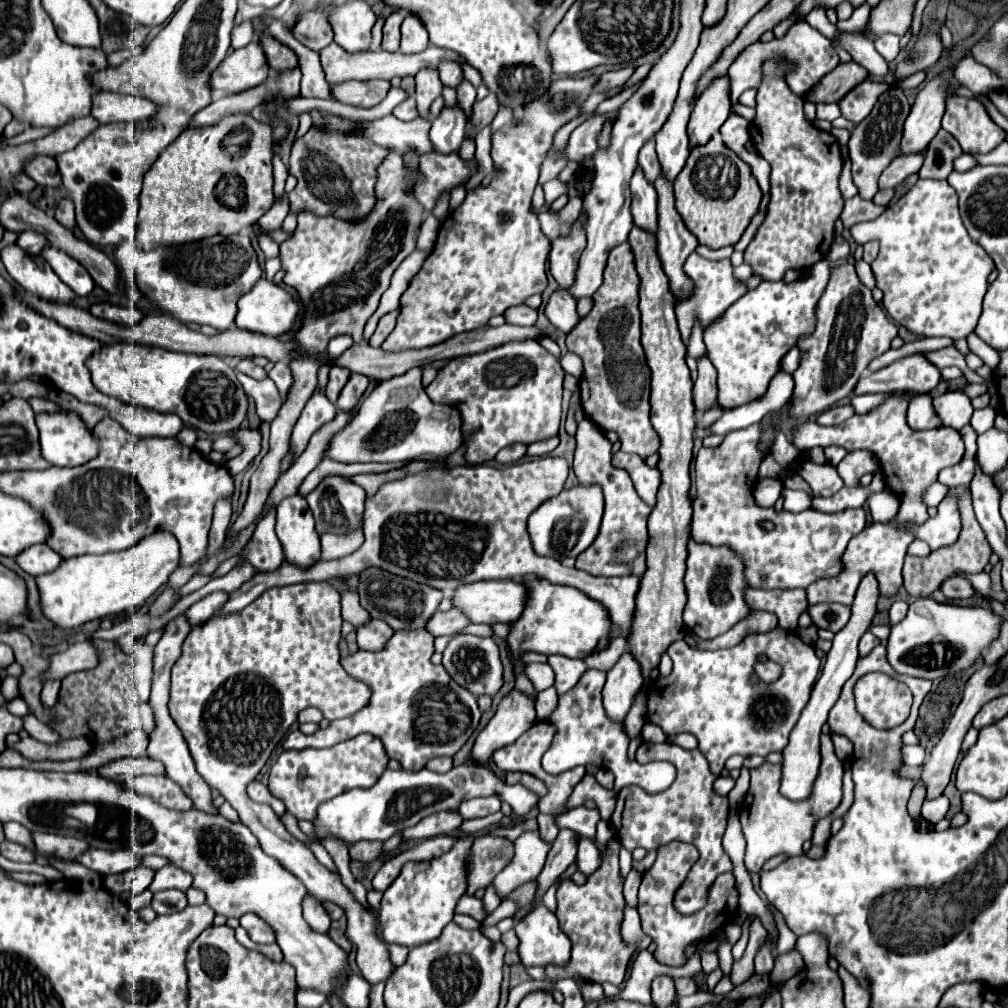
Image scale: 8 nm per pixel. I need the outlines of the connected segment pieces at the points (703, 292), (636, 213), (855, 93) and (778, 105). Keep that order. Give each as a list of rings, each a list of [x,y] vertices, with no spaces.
[[[693,252],[693,254],[687,258],[683,270],[685,270],[685,274],[695,282],[695,292],[693,292],[693,296],[689,298],[689,302],[677,304],[679,330],[681,330],[683,340],[687,342],[695,316],[699,316],[699,318],[701,318],[701,324],[707,326],[709,322],[713,322],[715,318],[719,318],[737,298],[741,298],[741,296],[747,292],[747,288],[745,288],[743,282],[739,282],[739,280],[733,278],[733,268],[731,268],[729,260],[711,262],[711,260],[705,260],[705,258],[701,258],[699,254]]]
[[[639,168],[635,170],[635,176],[633,176],[631,198],[633,198],[631,212],[633,212],[635,226],[655,234],[655,230],[657,230],[657,192],[645,180],[645,176],[641,174]]]
[[[871,78],[863,80],[859,86],[855,86],[851,92],[845,94],[845,98],[841,98],[839,106],[841,106],[841,114],[851,120],[853,124],[859,124],[863,118],[869,116],[871,108],[875,106],[875,100],[881,92],[887,90],[885,82],[875,82]]]
[[[769,60],[765,64],[765,80],[761,80],[761,88],[757,92],[757,114],[749,126],[751,140],[755,144],[755,150],[761,158],[765,158],[771,166],[771,200],[763,218],[763,224],[757,228],[753,240],[745,248],[743,262],[751,266],[753,276],[759,276],[761,280],[777,282],[785,276],[787,270],[803,270],[811,268],[815,262],[823,260],[829,254],[831,242],[833,242],[833,226],[835,220],[843,212],[843,198],[837,188],[837,180],[841,174],[843,158],[841,158],[841,146],[837,138],[829,132],[817,130],[803,114],[803,100],[791,92],[791,88],[785,84],[785,60]]]

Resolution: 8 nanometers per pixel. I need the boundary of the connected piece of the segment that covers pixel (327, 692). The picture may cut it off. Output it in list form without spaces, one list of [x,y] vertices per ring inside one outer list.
[[[301,582],[293,586],[277,586],[265,590],[253,604],[249,604],[243,612],[217,616],[215,620],[207,620],[205,626],[195,626],[183,642],[183,650],[179,660],[171,670],[171,692],[169,692],[169,712],[177,726],[183,730],[189,752],[193,756],[195,768],[201,778],[215,790],[219,790],[225,800],[237,810],[241,822],[257,836],[263,852],[273,856],[283,868],[293,872],[307,890],[319,900],[331,900],[345,908],[347,914],[347,938],[357,946],[357,966],[365,980],[371,984],[385,982],[395,966],[389,960],[387,942],[377,934],[379,932],[379,916],[377,912],[365,910],[353,894],[343,886],[341,878],[329,872],[325,866],[317,862],[313,852],[297,838],[293,838],[279,816],[259,802],[253,802],[247,796],[247,784],[253,782],[267,762],[273,748],[283,740],[289,726],[297,720],[297,714],[309,706],[315,706],[323,712],[327,720],[347,718],[365,708],[369,702],[371,688],[351,678],[339,664],[339,640],[341,640],[341,612],[339,612],[339,594],[335,588],[329,588],[329,582]]]

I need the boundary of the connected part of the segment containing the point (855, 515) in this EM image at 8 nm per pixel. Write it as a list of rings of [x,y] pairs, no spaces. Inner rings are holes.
[[[753,424],[745,430],[737,430],[725,436],[719,448],[701,448],[695,460],[695,496],[691,496],[691,538],[699,542],[707,542],[711,546],[727,544],[735,552],[739,552],[745,560],[745,576],[753,588],[807,588],[809,584],[821,578],[833,578],[843,570],[841,556],[849,544],[849,540],[859,534],[867,516],[863,508],[847,508],[835,514],[823,514],[819,510],[809,508],[807,512],[775,512],[773,508],[757,508],[753,500],[755,474],[763,460],[763,452],[759,452],[757,442],[761,436],[759,424]],[[773,522],[773,530],[765,530],[761,524]]]

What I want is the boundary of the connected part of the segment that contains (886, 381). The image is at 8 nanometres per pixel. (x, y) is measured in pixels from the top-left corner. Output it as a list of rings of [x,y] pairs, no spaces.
[[[913,354],[901,358],[887,368],[881,368],[873,374],[861,376],[853,394],[885,394],[885,392],[905,392],[911,390],[915,394],[925,394],[941,382],[939,368],[925,360],[923,354]]]

